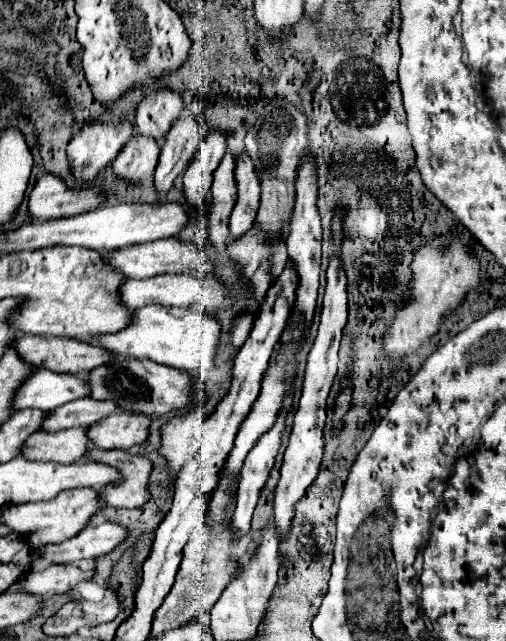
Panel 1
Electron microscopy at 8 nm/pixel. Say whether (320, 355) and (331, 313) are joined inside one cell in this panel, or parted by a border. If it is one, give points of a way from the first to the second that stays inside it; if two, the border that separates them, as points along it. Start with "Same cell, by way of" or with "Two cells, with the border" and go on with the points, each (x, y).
Same cell, by way of (326, 333)

